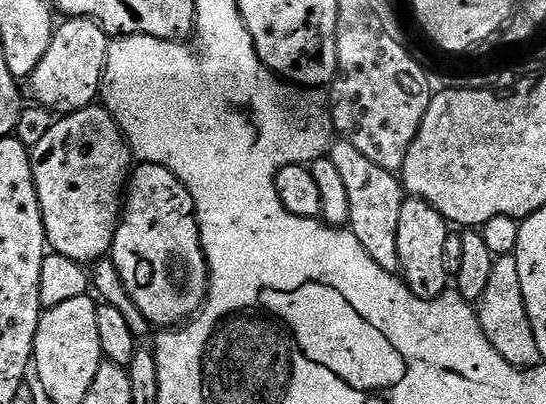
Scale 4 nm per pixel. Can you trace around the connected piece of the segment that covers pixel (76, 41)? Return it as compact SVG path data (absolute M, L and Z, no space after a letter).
M68 18L55 27L46 56L38 60L38 68L26 80L26 94L35 105L46 108L53 116L85 110L97 101L108 59L109 35L92 18Z

